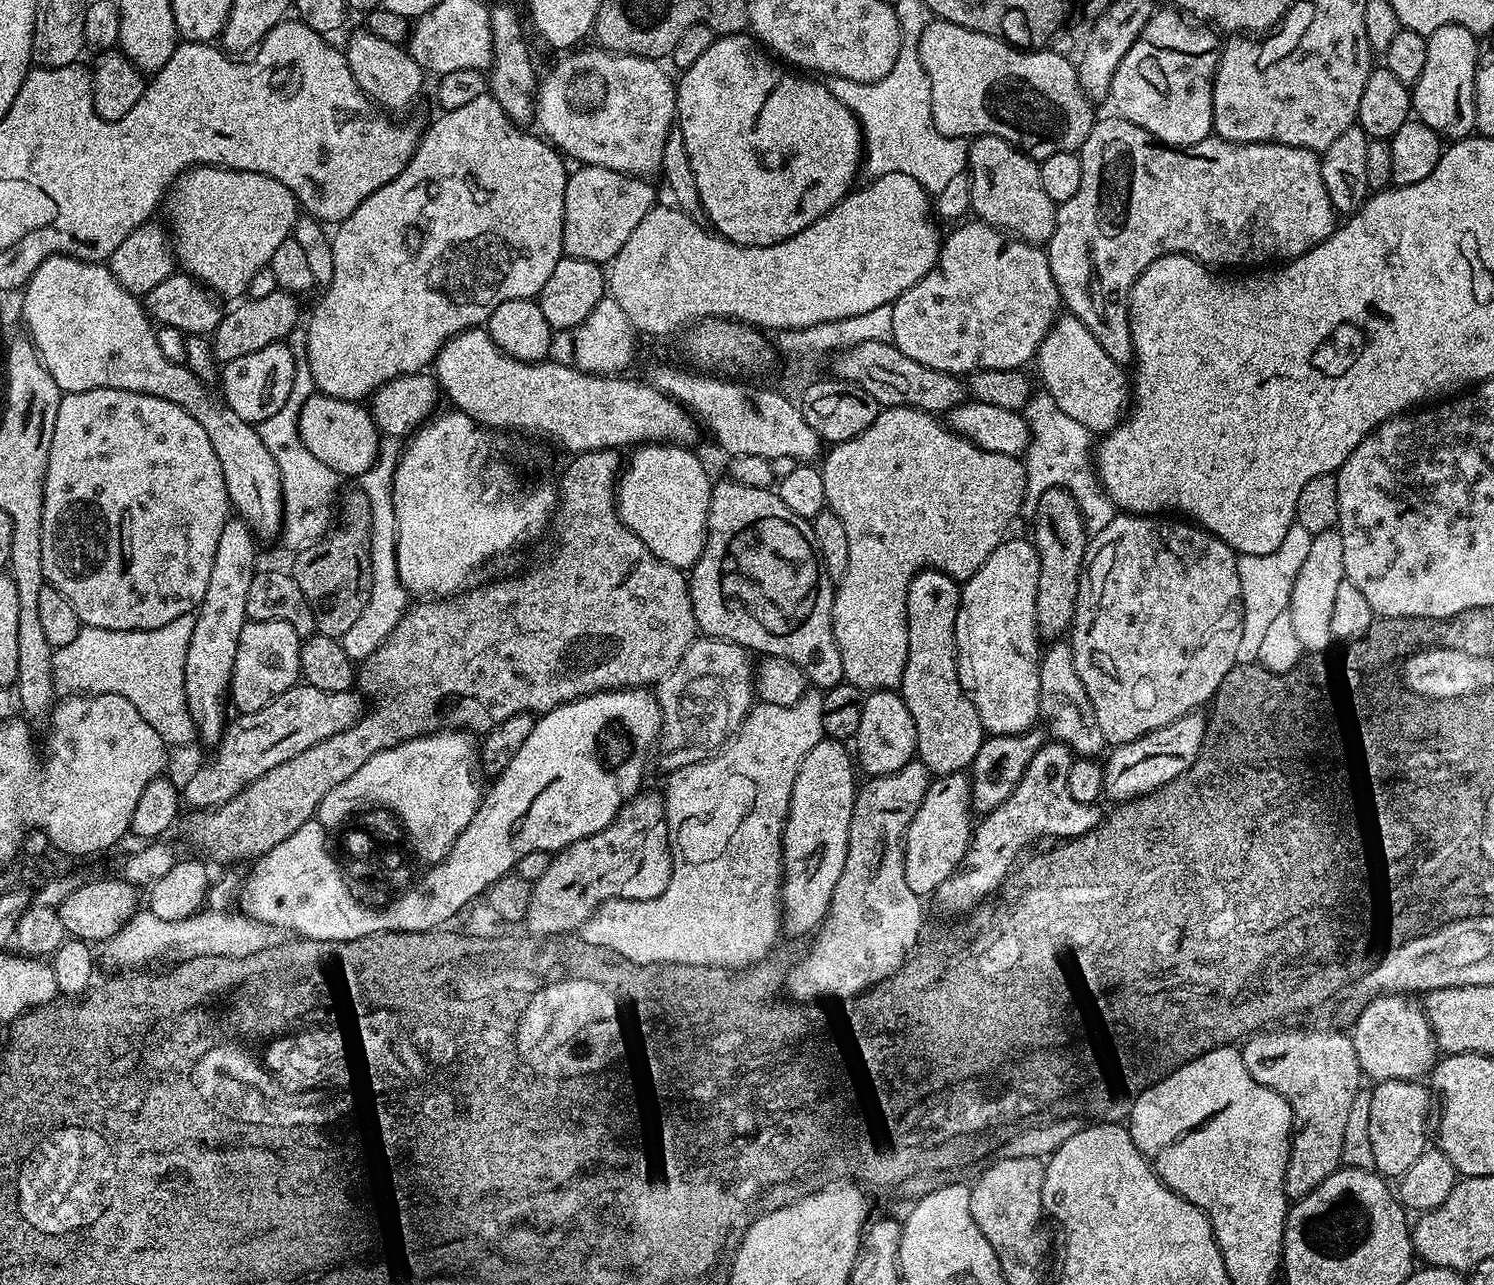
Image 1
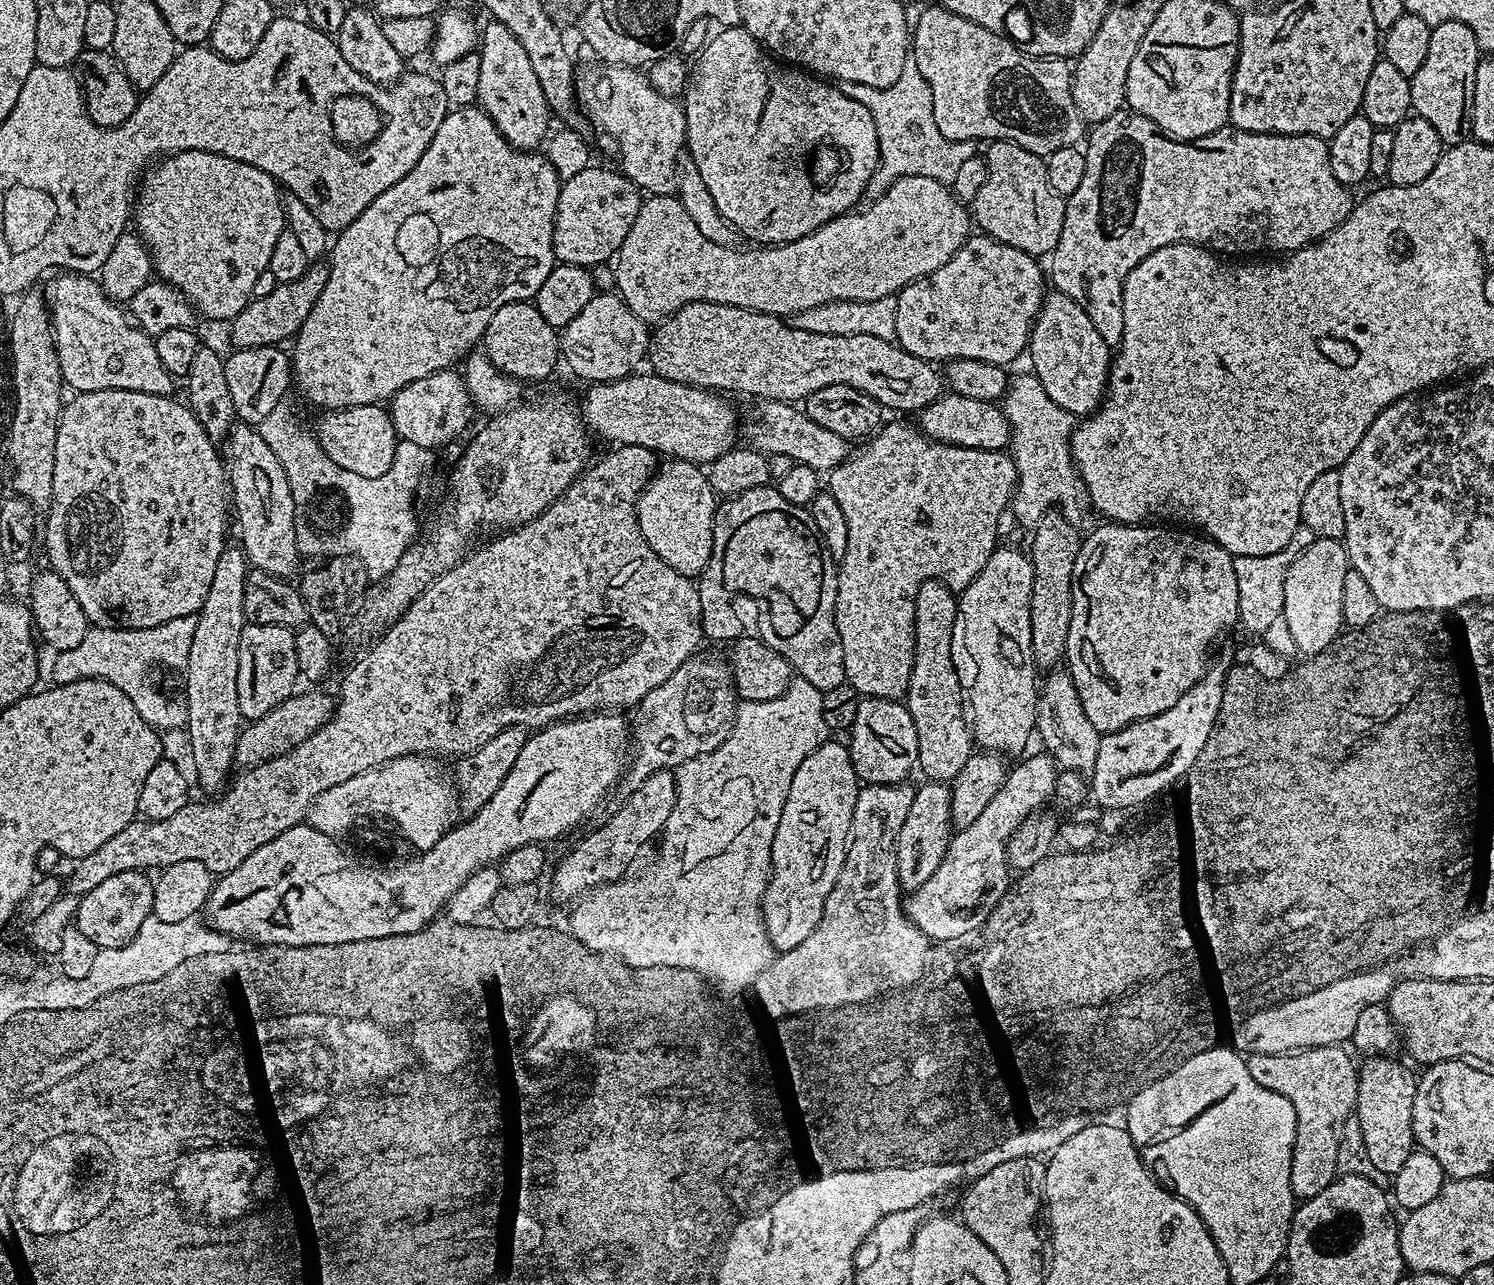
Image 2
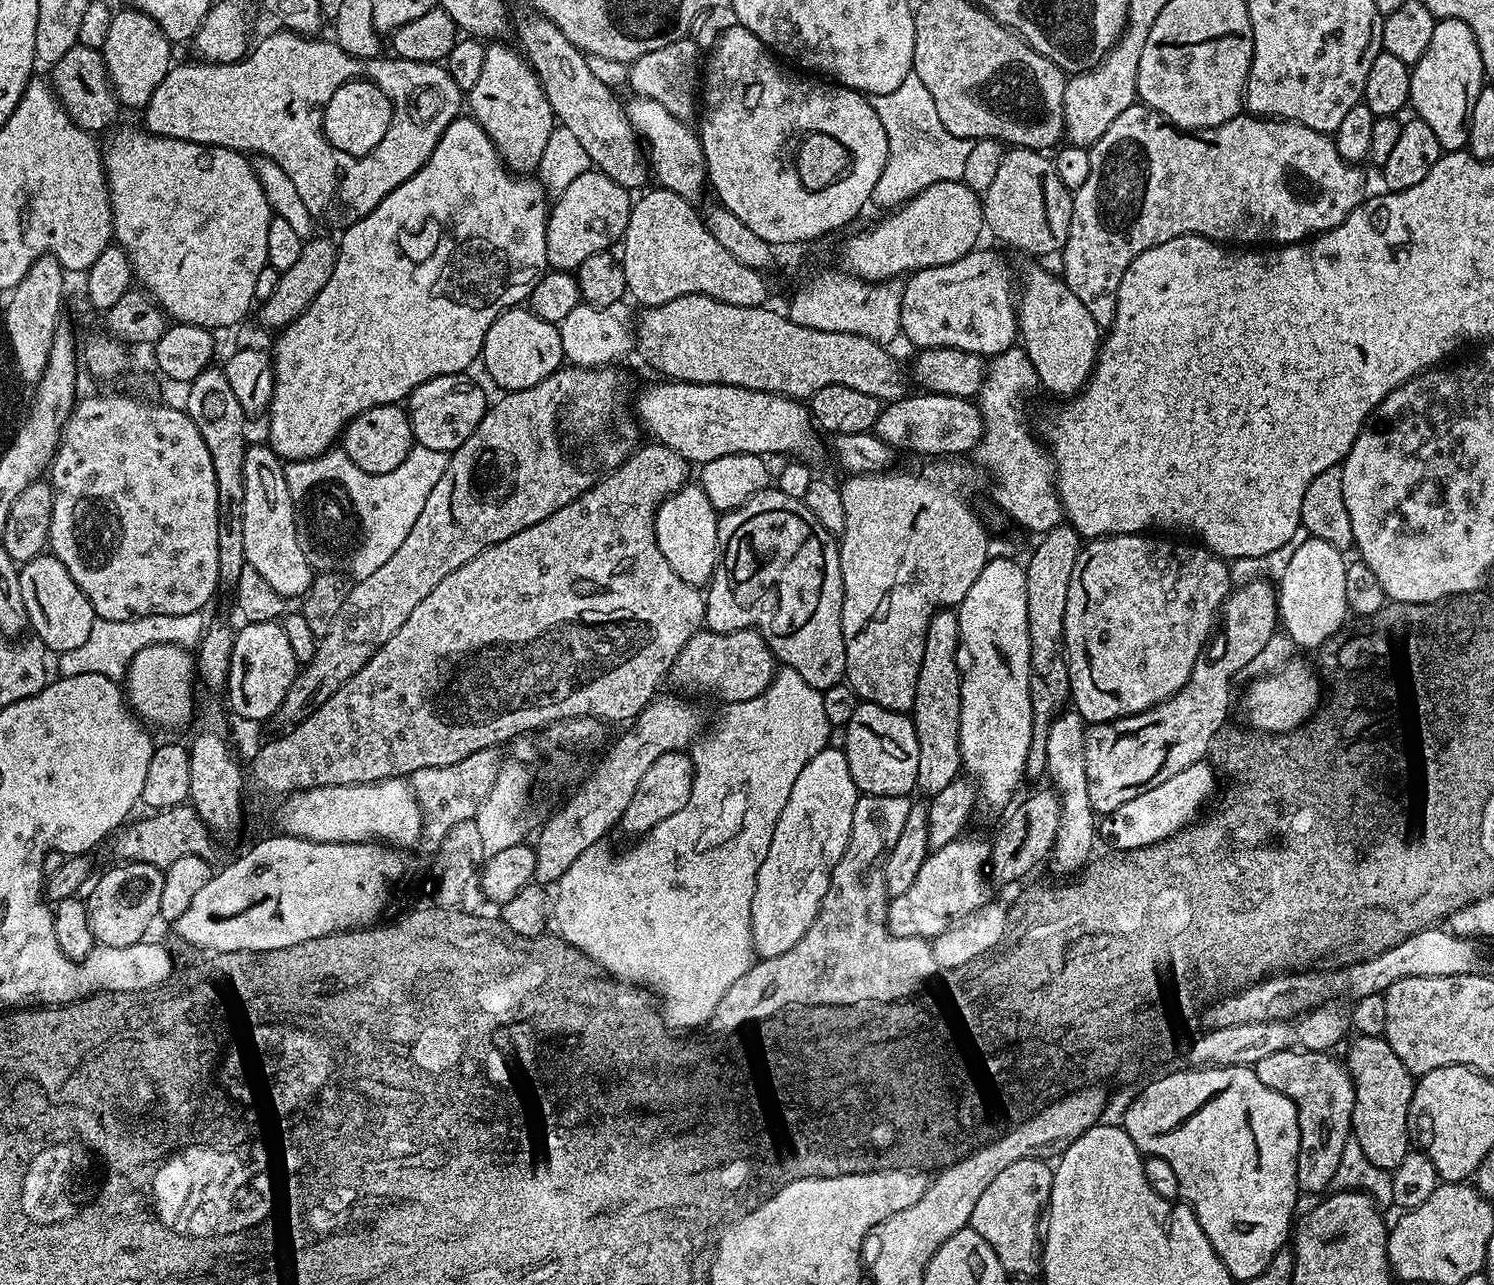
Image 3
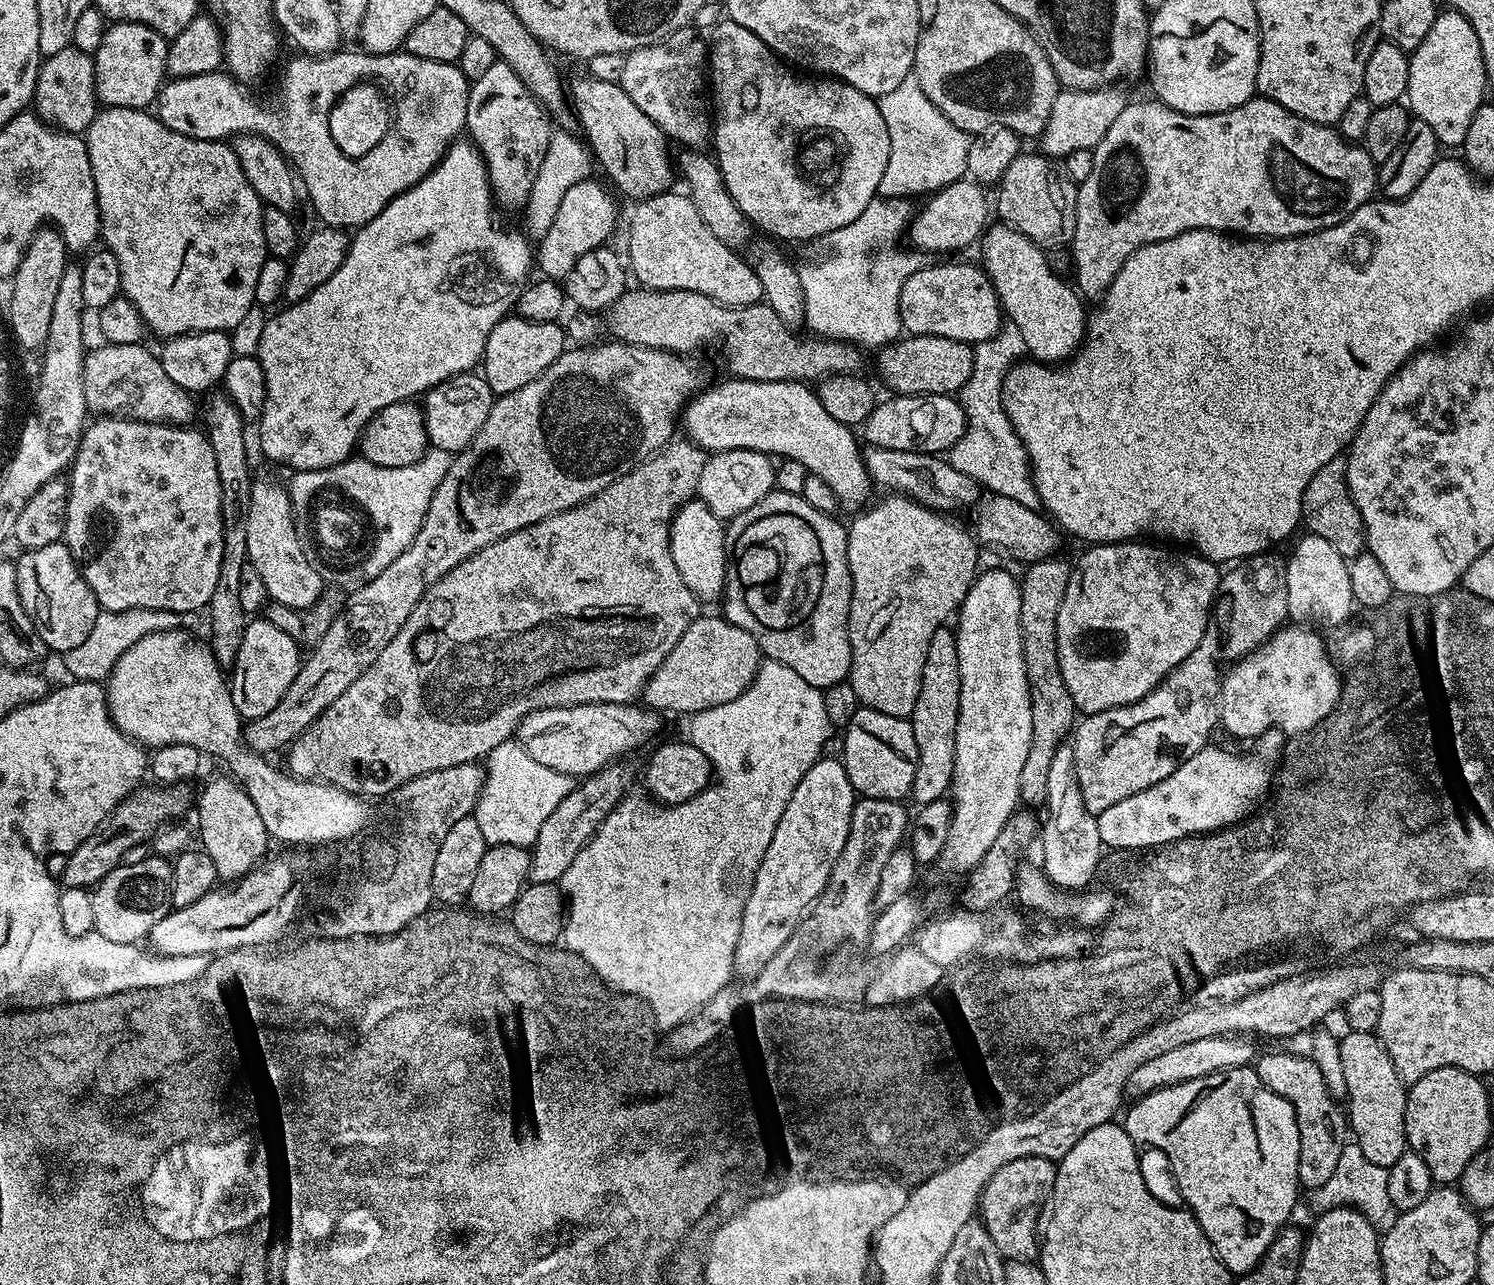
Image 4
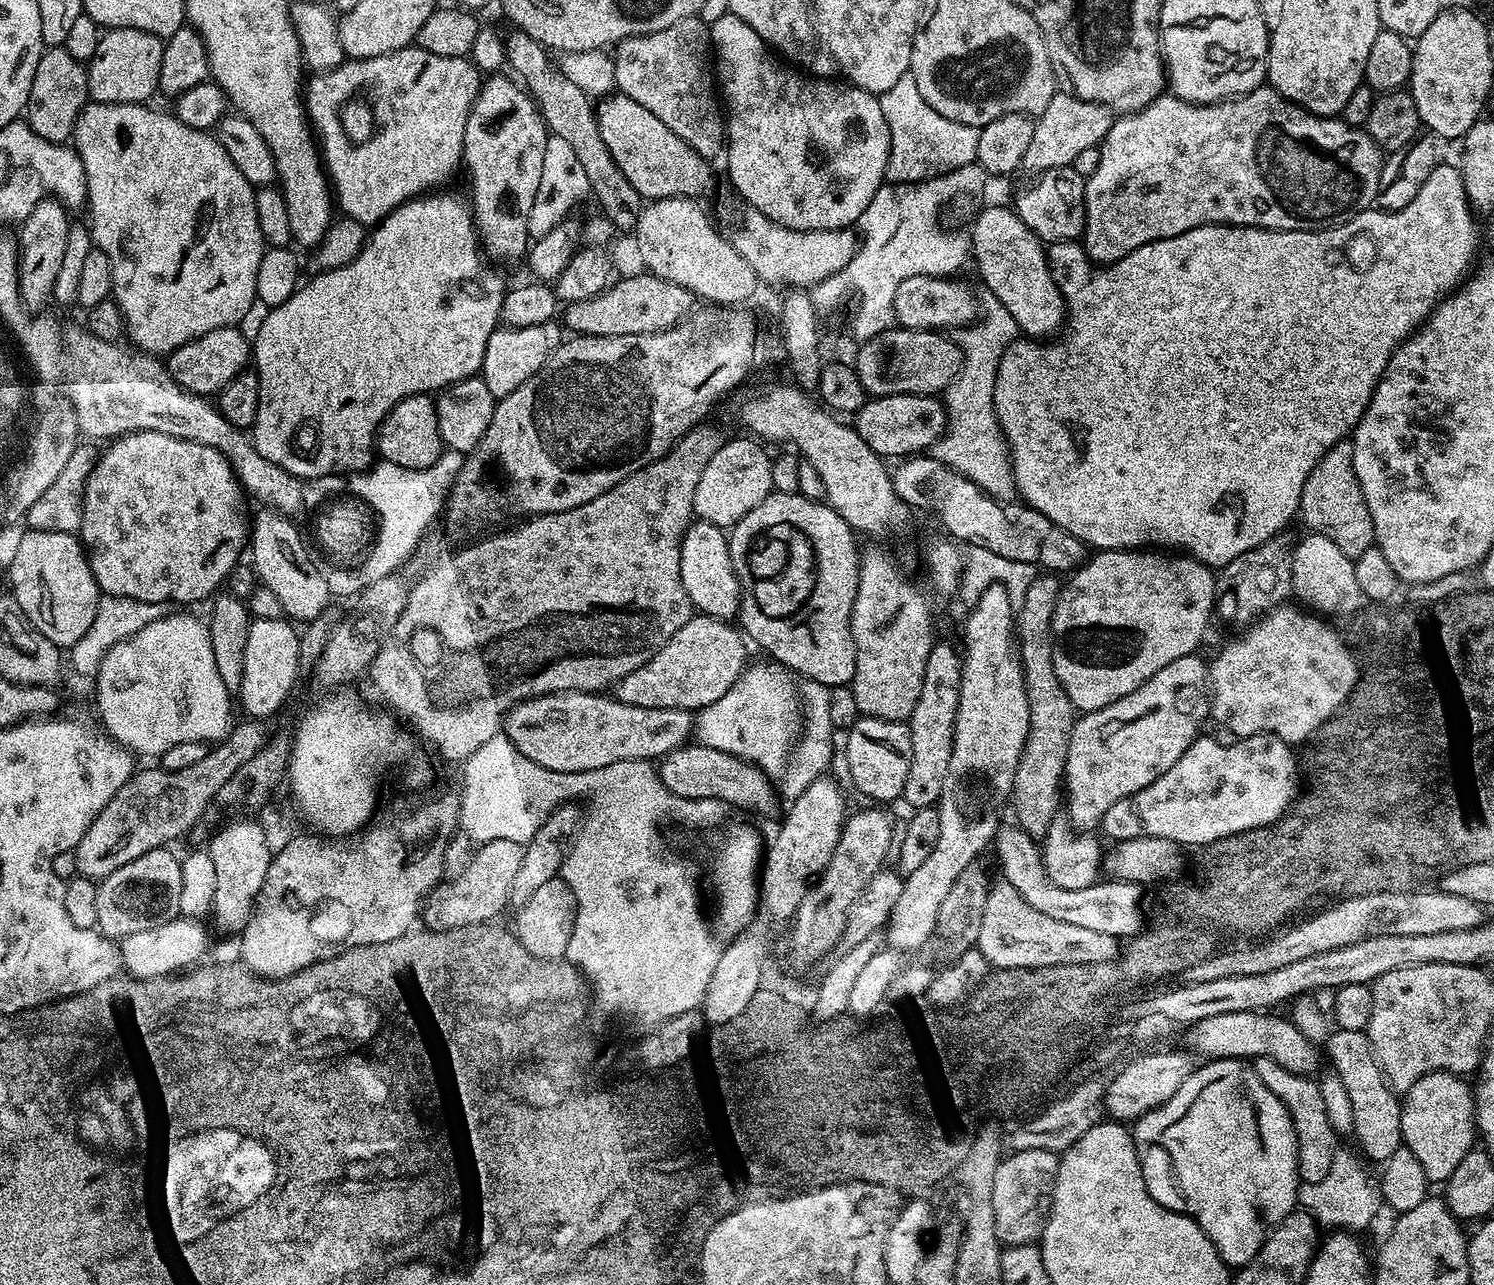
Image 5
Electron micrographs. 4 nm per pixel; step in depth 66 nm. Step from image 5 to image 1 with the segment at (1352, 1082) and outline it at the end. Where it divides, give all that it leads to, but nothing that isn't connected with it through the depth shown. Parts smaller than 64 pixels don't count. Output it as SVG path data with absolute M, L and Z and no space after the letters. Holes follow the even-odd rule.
M1419 1079L1415 1080L1382 1080L1379 1081L1371 1089L1372 1097L1370 1098L1370 1106L1368 1109L1370 1110L1370 1146L1374 1149L1374 1169L1379 1172L1381 1176L1385 1178L1399 1178L1406 1174L1406 1170L1410 1170L1410 1166L1414 1166L1414 1162L1418 1162L1418 1158L1422 1155L1422 1153L1426 1150L1426 1143L1424 1144L1424 1131L1429 1131L1430 1128L1430 1116L1428 1120L1428 1096L1430 1100L1430 1092L1427 1087L1423 1088L1421 1081Z

